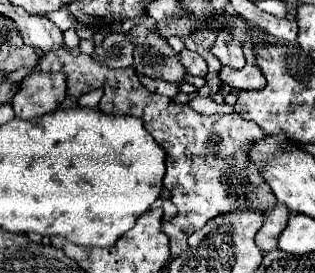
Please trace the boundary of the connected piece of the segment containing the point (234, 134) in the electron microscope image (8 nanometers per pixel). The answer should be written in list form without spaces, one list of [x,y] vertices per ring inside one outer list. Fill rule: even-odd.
[[[66,47],[44,53],[40,59],[40,69],[64,71],[68,75],[68,95],[78,99],[92,89],[104,89],[100,99],[100,109],[104,113],[114,115],[132,115],[144,121],[144,127],[156,139],[156,143],[166,151],[166,175],[164,187],[172,193],[170,201],[176,205],[178,213],[172,221],[164,221],[162,231],[170,237],[172,257],[178,257],[180,251],[186,249],[186,239],[200,227],[208,223],[208,219],[222,215],[224,211],[240,209],[240,207],[262,207],[262,211],[270,211],[276,207],[274,195],[270,195],[270,187],[262,183],[262,177],[254,171],[254,165],[246,159],[246,149],[260,137],[264,131],[246,119],[242,119],[236,111],[228,115],[200,115],[188,105],[180,105],[168,97],[148,91],[138,83],[134,67],[112,69],[100,65],[90,55],[72,53]],[[218,135],[218,145],[208,145],[208,139]]]

